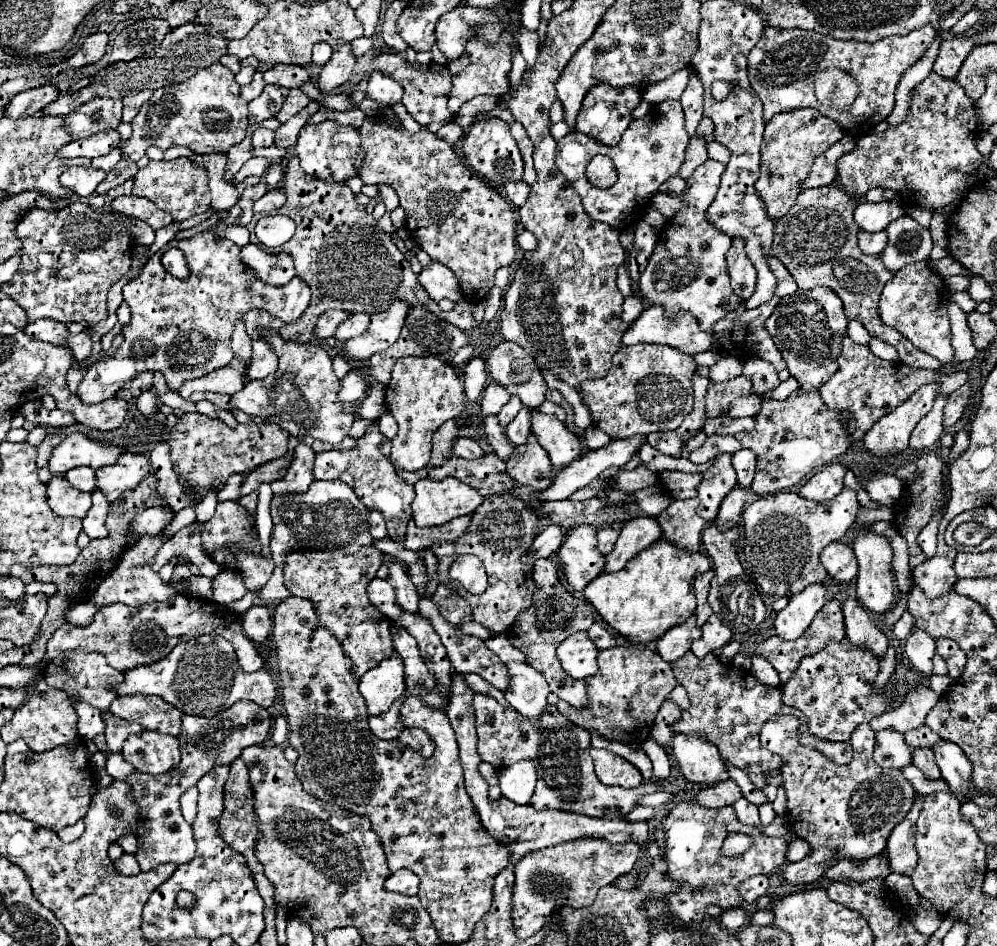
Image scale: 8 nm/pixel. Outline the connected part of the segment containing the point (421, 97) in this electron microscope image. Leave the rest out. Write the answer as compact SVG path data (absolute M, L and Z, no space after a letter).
M391 52L377 54L371 64L373 64L373 70L383 72L385 76L391 76L393 80L397 80L403 86L403 90L405 90L403 106L421 126L427 126L431 122L439 122L439 124L453 122L453 114L447 108L447 100L449 100L449 92L451 92L451 76L449 76L447 66L439 66L435 62L425 64L425 66L421 66L417 62L411 64L405 58L401 58L399 54L391 54Z

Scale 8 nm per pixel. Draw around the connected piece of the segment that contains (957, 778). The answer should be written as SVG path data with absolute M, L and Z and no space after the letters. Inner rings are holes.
M941 740L935 748L935 762L941 770L943 780L951 788L953 794L959 794L963 802L971 800L971 772L973 766L965 752L947 740Z

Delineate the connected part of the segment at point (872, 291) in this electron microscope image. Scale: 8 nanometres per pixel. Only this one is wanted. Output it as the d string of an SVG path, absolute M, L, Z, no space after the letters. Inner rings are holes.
M821 186L813 190L803 190L797 196L797 204L775 222L775 238L771 246L771 254L783 262L783 266L791 272L797 286L801 290L811 290L815 286L829 286L845 306L847 318L859 320L871 336L881 338L883 342L897 348L903 364L913 368L939 370L941 362L933 356L915 348L905 336L901 336L895 328L889 328L879 318L879 294L883 284L893 276L879 260L879 256L867 256L857 246L859 228L853 224L853 210L857 202L839 186Z

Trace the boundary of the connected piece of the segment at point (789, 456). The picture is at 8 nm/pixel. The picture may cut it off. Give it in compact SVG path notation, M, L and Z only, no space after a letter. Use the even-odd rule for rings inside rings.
M749 358L745 362L743 374L751 378L753 392L761 396L763 404L761 412L755 416L757 424L753 432L735 436L743 448L749 448L757 454L757 472L751 484L751 490L757 494L773 494L801 482L813 470L829 464L851 446L849 432L845 432L845 418L841 418L841 412L833 412L821 400L817 390L805 392L799 388L783 402L765 398L761 392L767 392L779 384L779 378L775 372L771 372L771 368L773 366L761 358Z

